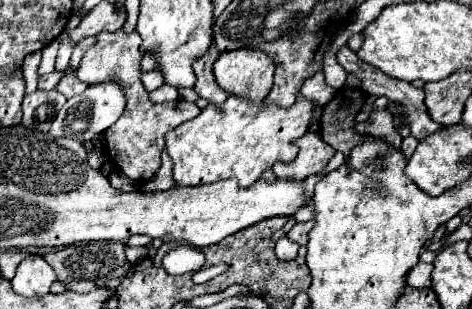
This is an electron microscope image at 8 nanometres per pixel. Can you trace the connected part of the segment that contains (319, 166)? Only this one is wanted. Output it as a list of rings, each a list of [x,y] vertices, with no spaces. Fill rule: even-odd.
[[[307,132],[305,136],[295,140],[295,146],[299,146],[299,154],[293,162],[277,162],[273,166],[273,172],[277,178],[291,178],[291,180],[305,180],[307,176],[319,174],[325,170],[327,162],[335,154],[335,150],[321,140],[319,134]]]

